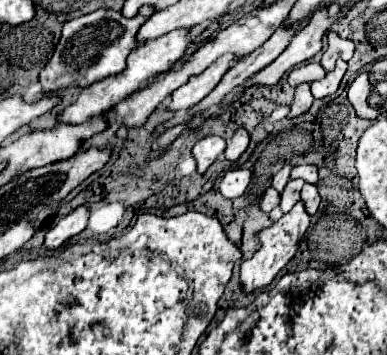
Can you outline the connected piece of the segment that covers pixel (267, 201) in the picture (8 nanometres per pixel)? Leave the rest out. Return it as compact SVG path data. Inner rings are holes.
M270 186L270 188L266 188L266 192L262 194L260 208L262 208L264 212L272 212L274 208L278 208L278 202L280 202L280 192Z

